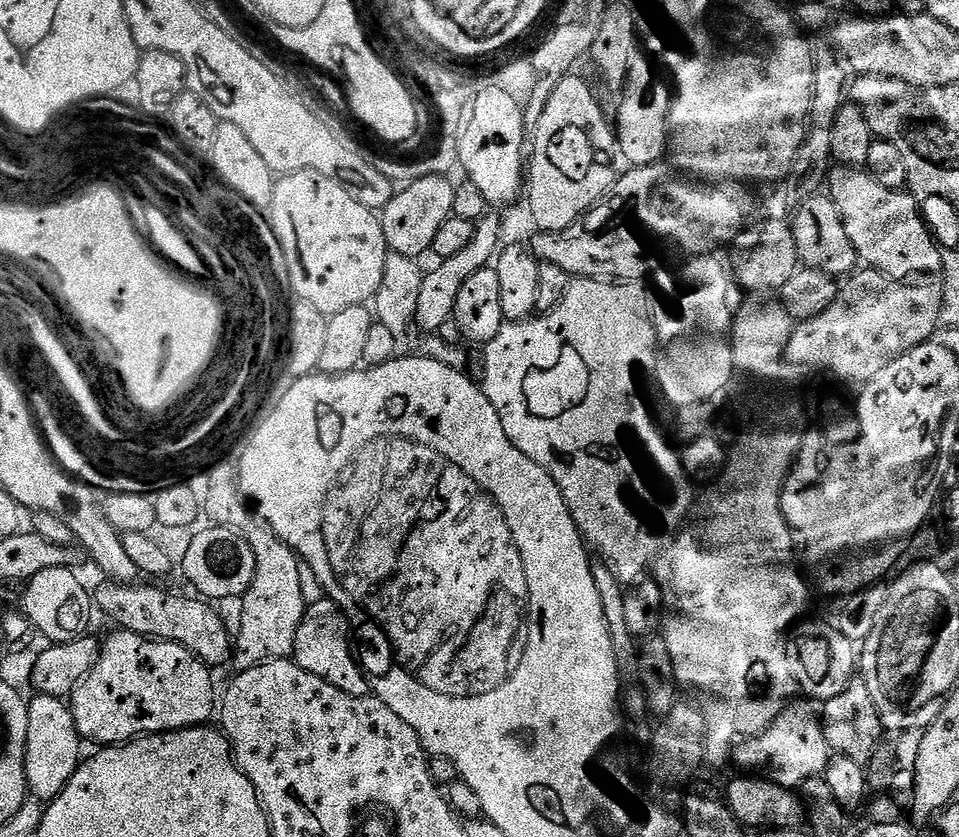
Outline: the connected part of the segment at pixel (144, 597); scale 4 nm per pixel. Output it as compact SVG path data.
M104 582L104 585L101 586L100 589L95 590L94 592L94 604L97 609L100 608L102 611L105 612L106 615L109 616L110 619L116 623L116 626L119 626L121 629L136 632L140 636L146 636L149 638L155 638L157 640L170 640L173 644L180 644L184 649L188 652L193 652L195 656L197 656L200 660L203 660L205 664L209 666L215 666L215 664L224 664L226 665L229 663L230 657L233 655L234 649L234 640L233 637L230 635L228 637L228 628L224 625L224 620L222 617L219 616L218 613L215 612L213 605L211 603L205 602L203 599L195 598L196 600L187 600L184 596L171 596L168 592L163 592L160 588L136 588L140 586L133 586L132 584L117 584L115 582Z

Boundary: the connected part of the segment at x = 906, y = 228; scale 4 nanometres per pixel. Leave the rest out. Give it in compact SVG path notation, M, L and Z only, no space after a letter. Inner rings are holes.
M836 166L831 169L830 195L838 206L840 217L844 219L846 234L850 234L850 242L854 246L857 257L867 267L877 268L895 280L911 281L913 278L924 278L927 272L939 273L942 268L942 251L932 241L924 220L920 217L920 208L917 197L904 190L882 186L872 177L871 172L861 170L856 166Z

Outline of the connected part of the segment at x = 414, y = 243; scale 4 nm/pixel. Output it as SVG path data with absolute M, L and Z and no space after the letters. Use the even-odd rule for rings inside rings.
M447 175L418 177L393 191L388 204L379 213L382 234L388 243L389 253L413 258L420 258L423 252L431 253L434 237L438 230L442 230L442 222L453 217L452 207L456 190L453 181L448 179Z

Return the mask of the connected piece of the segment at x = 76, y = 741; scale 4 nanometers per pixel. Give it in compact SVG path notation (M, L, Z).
M33 695L28 700L28 729L26 730L26 782L29 793L37 801L50 802L62 794L66 782L80 765L82 737L76 729L72 709L59 696Z

